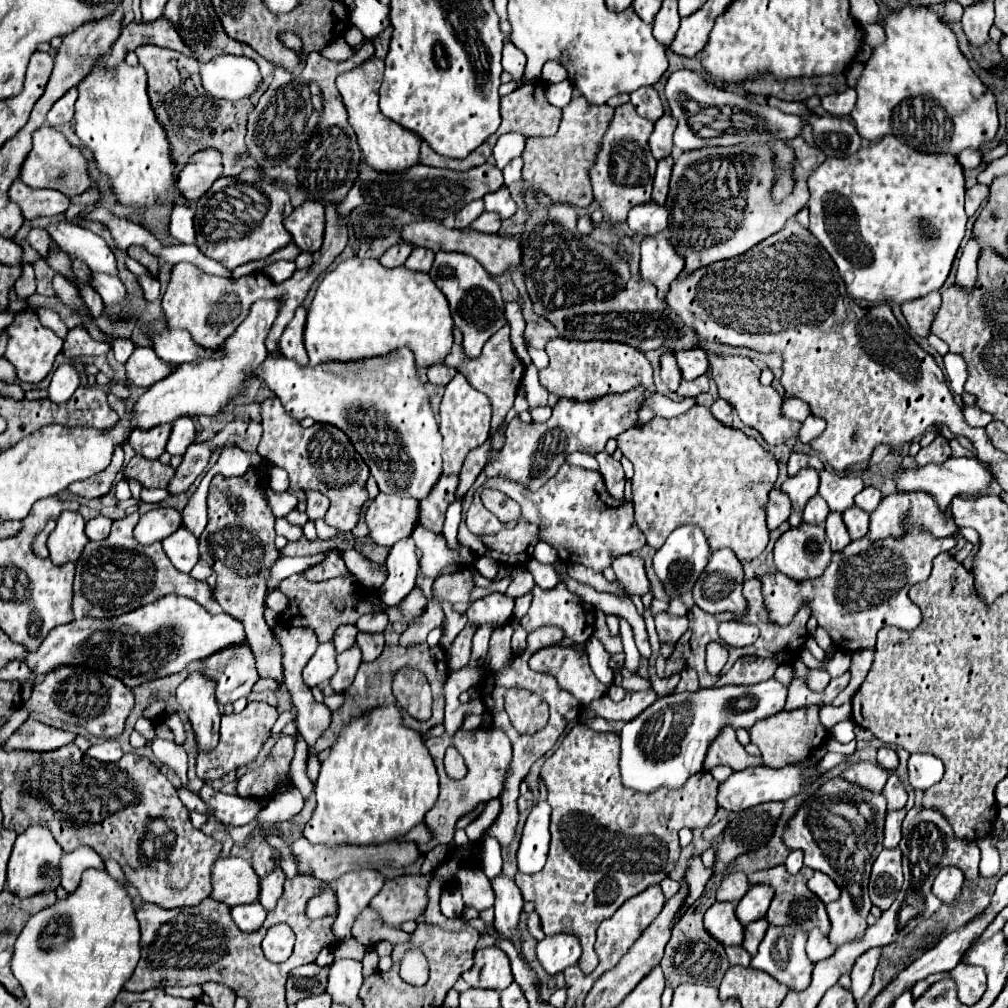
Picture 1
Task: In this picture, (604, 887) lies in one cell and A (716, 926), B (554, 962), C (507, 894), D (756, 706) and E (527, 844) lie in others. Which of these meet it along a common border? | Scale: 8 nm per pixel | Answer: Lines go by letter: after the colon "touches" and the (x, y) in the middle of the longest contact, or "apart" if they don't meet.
A: apart
B: touches (571, 934)
C: touches (519, 889)
D: touches (654, 790)
E: touches (548, 828)

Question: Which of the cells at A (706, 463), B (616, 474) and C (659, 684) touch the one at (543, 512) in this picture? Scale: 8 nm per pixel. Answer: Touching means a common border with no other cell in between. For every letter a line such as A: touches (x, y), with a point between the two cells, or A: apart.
A: touches (637, 525)
B: touches (607, 487)
C: apart

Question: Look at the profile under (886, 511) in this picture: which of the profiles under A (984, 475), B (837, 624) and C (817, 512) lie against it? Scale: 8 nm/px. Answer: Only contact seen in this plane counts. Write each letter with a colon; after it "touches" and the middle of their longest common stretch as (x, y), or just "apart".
A: touches (927, 494)
B: touches (906, 532)
C: apart

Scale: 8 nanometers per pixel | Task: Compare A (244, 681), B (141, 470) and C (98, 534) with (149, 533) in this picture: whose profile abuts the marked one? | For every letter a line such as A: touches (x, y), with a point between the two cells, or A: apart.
A: apart
B: apart
C: apart

